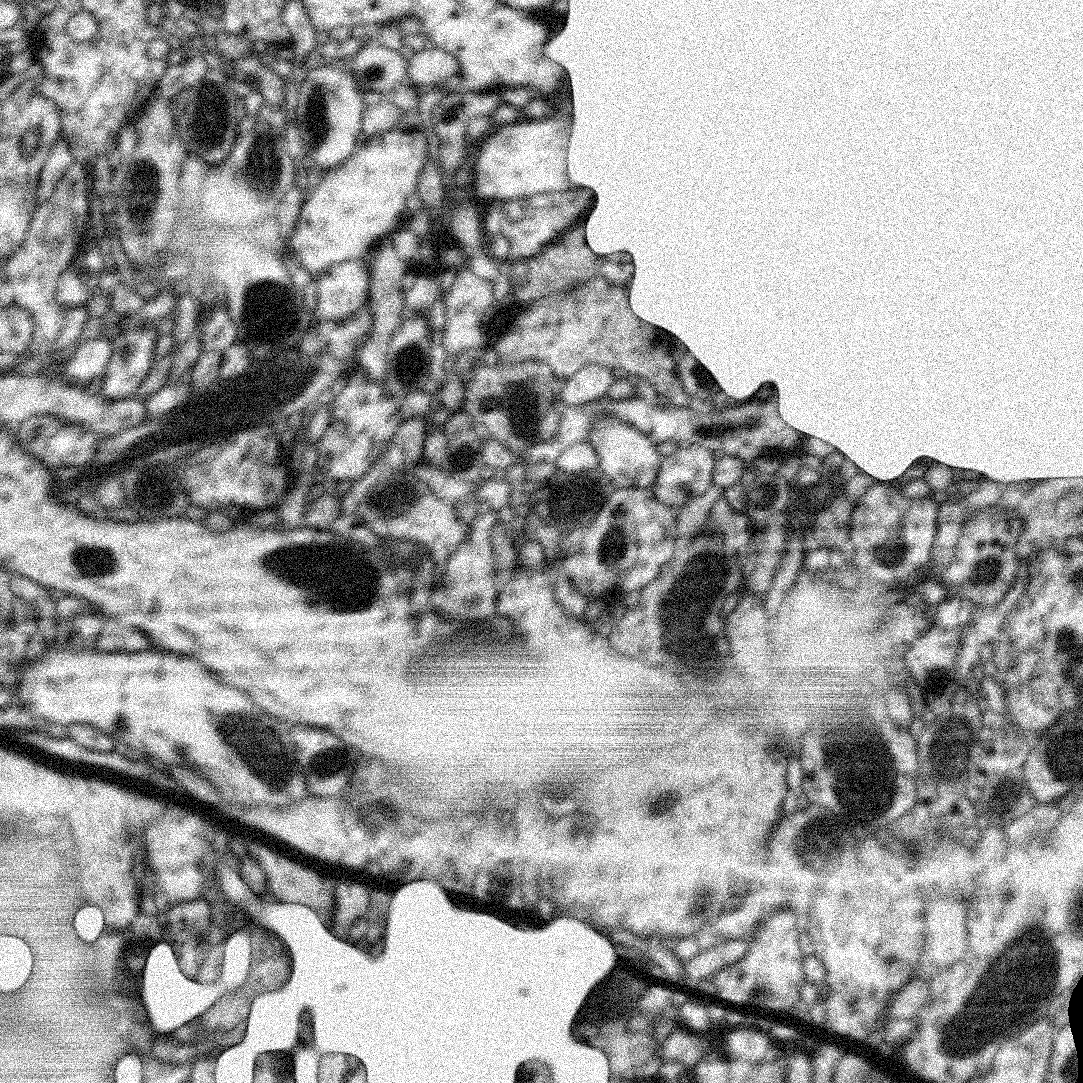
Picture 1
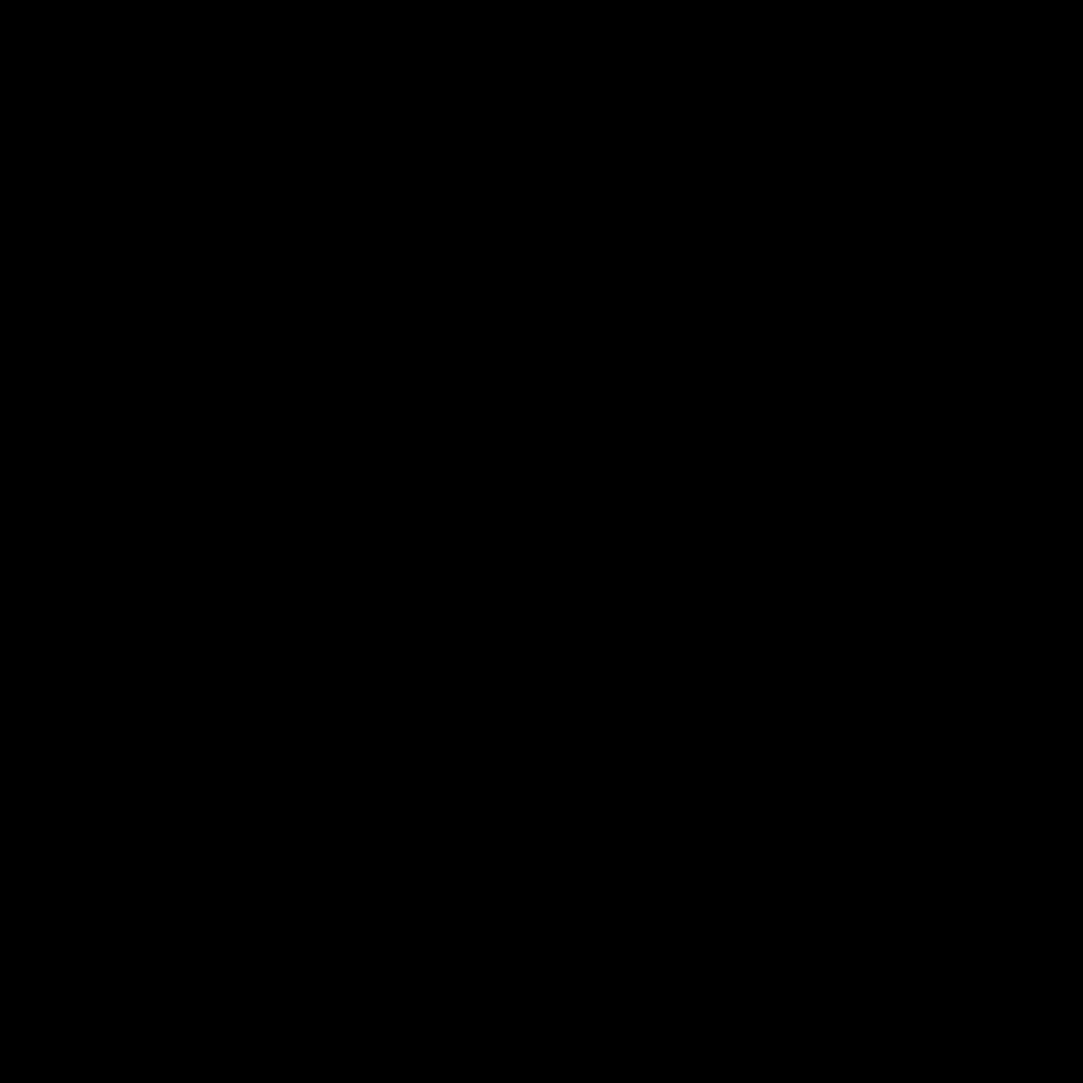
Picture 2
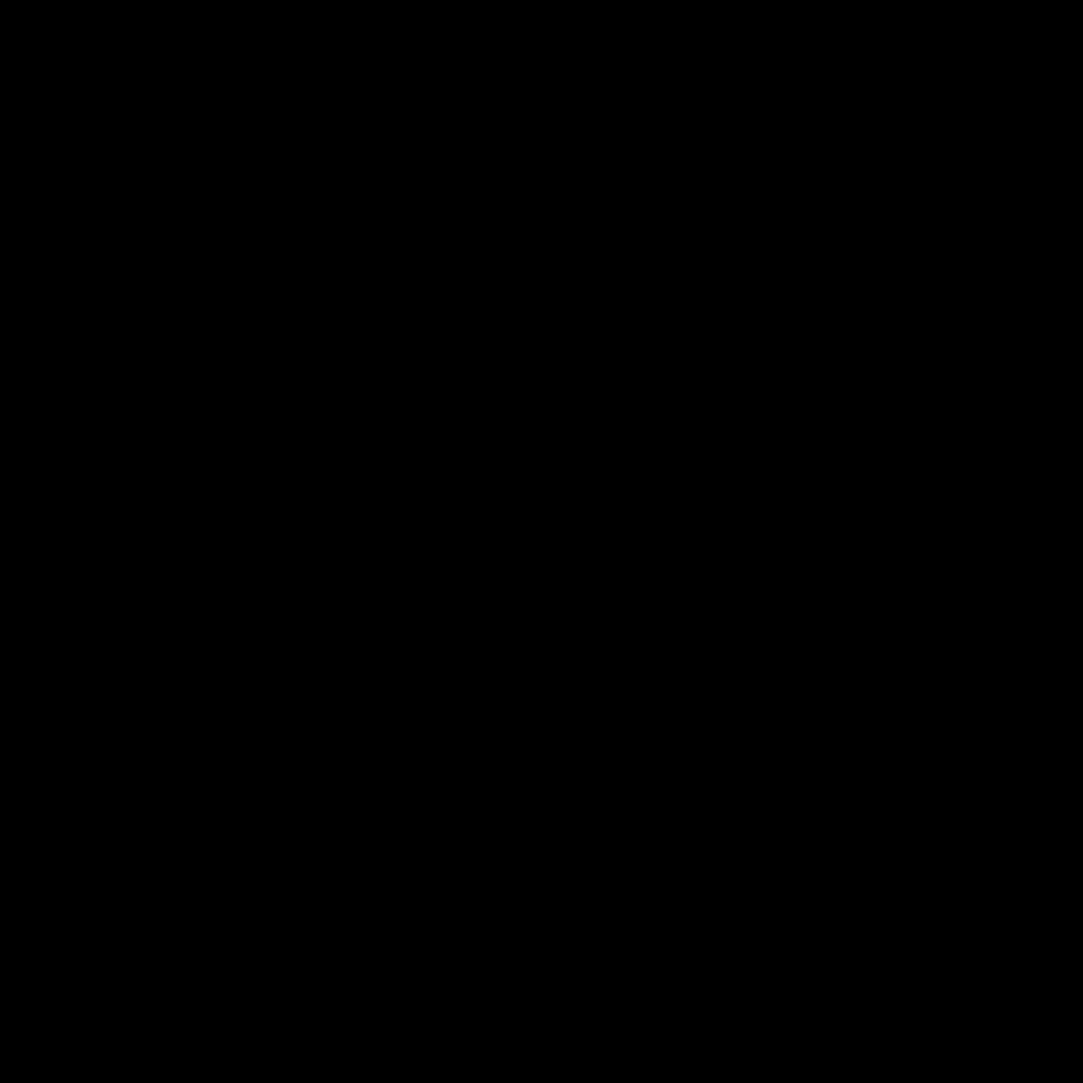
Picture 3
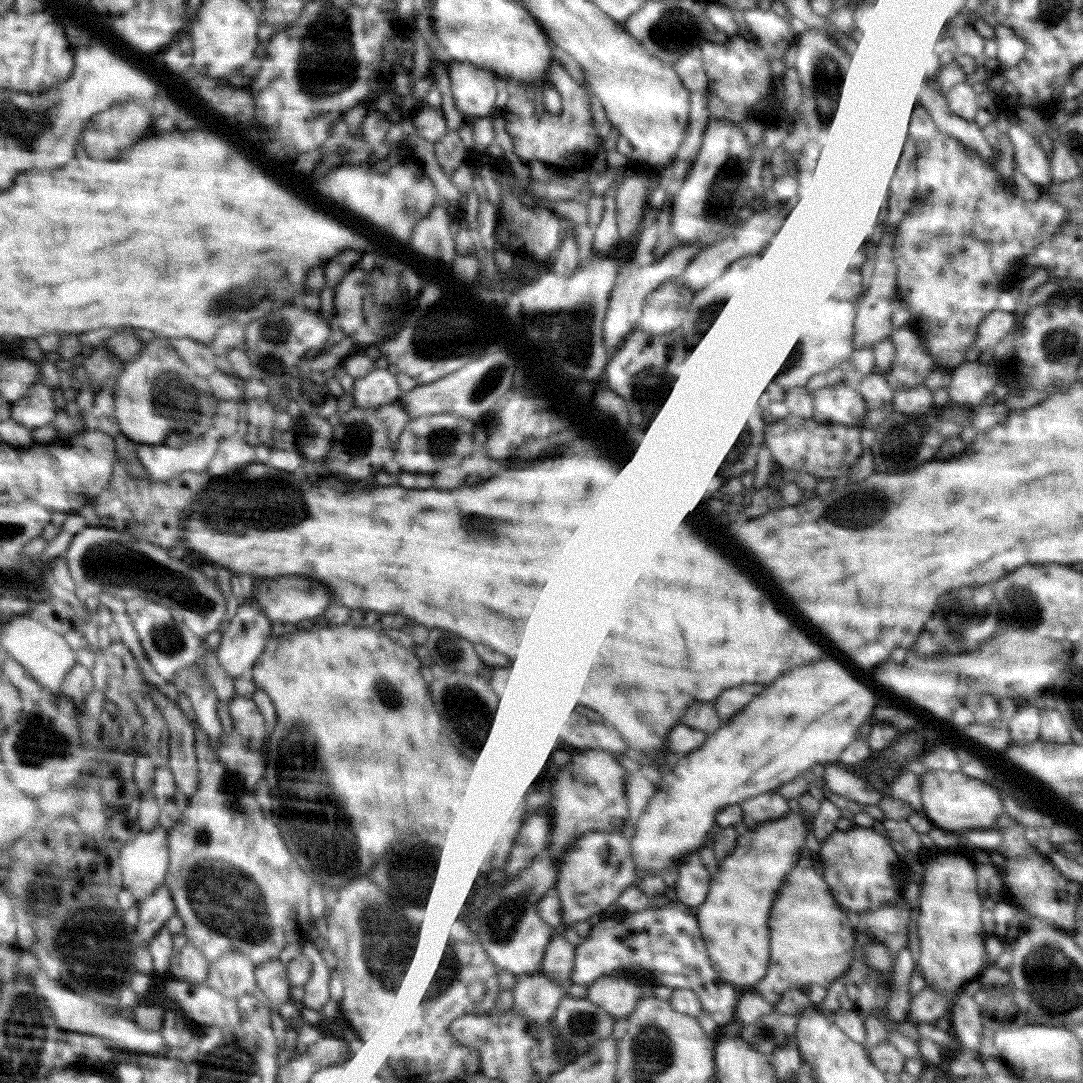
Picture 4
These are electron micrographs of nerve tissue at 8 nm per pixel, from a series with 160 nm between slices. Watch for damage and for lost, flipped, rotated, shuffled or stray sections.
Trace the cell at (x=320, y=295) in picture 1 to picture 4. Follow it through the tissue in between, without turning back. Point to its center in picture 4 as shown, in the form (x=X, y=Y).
(x=667, y=308)

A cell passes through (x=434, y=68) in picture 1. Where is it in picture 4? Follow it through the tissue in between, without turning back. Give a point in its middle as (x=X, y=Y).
(x=618, y=2)

